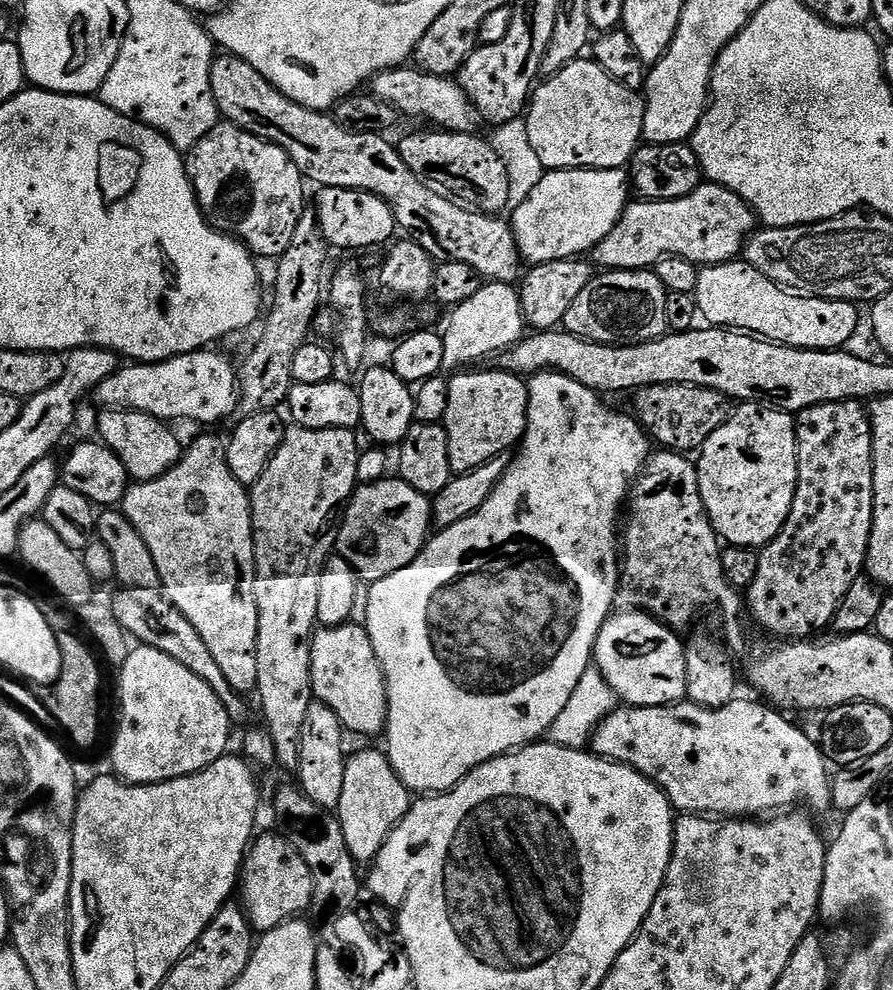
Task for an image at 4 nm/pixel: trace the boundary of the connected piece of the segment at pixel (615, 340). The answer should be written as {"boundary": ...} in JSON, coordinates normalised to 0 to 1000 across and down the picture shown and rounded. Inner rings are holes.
{"boundary":[[[676,273],[664,278],[656,293],[643,301],[638,313],[634,313],[630,330],[644,339],[669,343],[672,347],[722,347],[726,343],[739,342],[749,334],[746,325],[747,304],[748,294],[733,274]]]}

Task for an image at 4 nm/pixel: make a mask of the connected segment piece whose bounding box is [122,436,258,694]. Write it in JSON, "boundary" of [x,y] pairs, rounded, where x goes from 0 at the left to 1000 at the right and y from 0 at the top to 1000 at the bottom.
{"boundary":[[[224,440],[215,449],[212,447],[189,477],[144,492],[137,516],[150,535],[155,535],[159,547],[163,547],[188,609],[204,619],[222,640],[226,640],[226,648],[231,648],[235,662],[243,667],[258,693],[271,701],[286,700],[289,689],[289,608],[282,502],[275,490],[258,479],[252,445],[242,440]]]}

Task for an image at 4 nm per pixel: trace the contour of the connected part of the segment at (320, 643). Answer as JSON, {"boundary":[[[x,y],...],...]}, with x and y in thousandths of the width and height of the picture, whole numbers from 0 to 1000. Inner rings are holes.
{"boundary":[[[389,628],[376,633],[359,633],[349,644],[349,702],[374,721],[391,740],[421,743],[434,729],[434,691],[412,636]]]}

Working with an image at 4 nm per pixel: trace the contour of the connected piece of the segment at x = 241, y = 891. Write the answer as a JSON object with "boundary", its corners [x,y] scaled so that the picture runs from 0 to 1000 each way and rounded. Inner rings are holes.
{"boundary":[[[300,840],[283,847],[273,876],[269,878],[267,905],[271,910],[278,932],[288,942],[295,943],[316,935],[321,929],[330,929],[348,913],[352,913],[352,887],[347,875],[338,868],[338,863],[323,849],[321,844]],[[273,908],[273,909],[272,909]]]}

